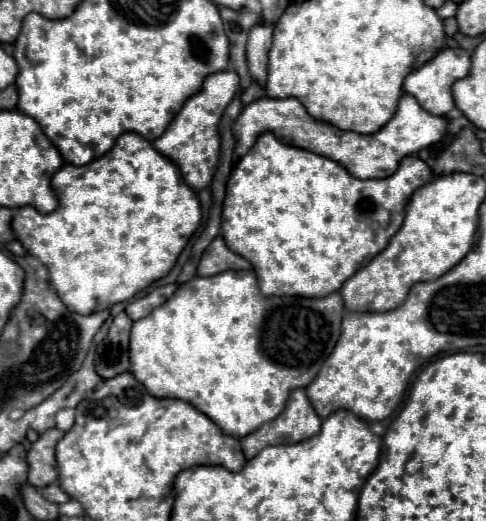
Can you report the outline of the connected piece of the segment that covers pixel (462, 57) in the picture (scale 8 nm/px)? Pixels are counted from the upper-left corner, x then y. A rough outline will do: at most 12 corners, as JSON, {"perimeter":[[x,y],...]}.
{"perimeter":[[442,48],[410,72],[404,92],[446,116],[452,84],[470,70],[464,48]]}

